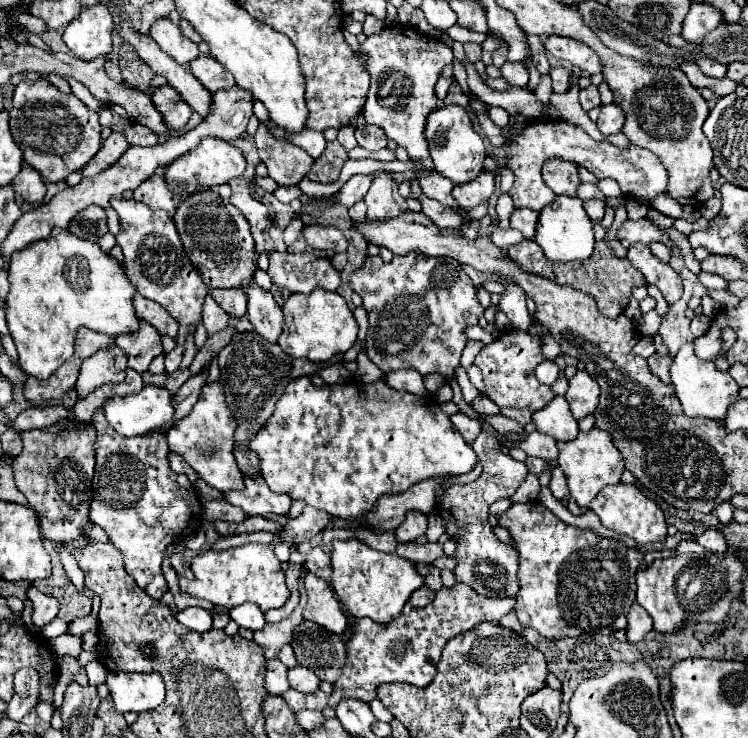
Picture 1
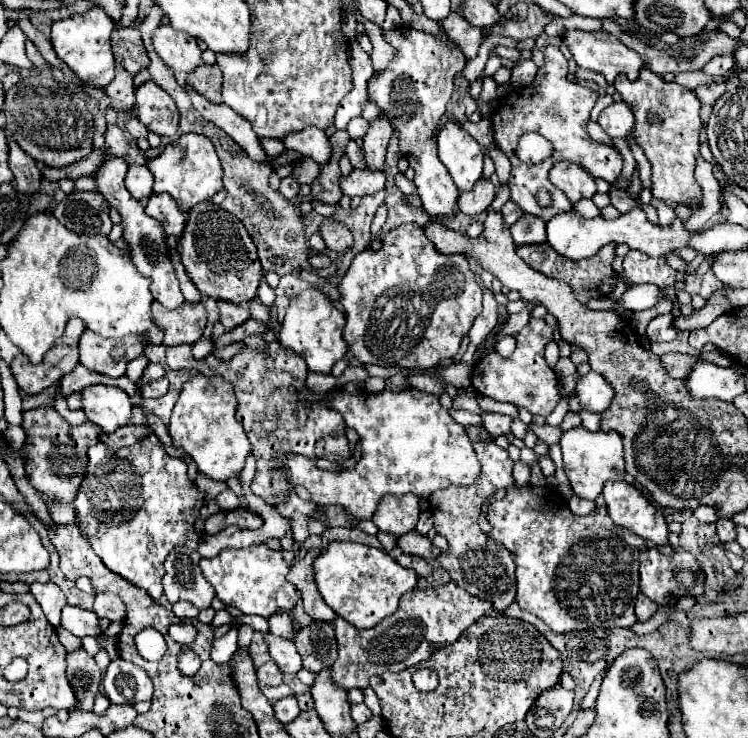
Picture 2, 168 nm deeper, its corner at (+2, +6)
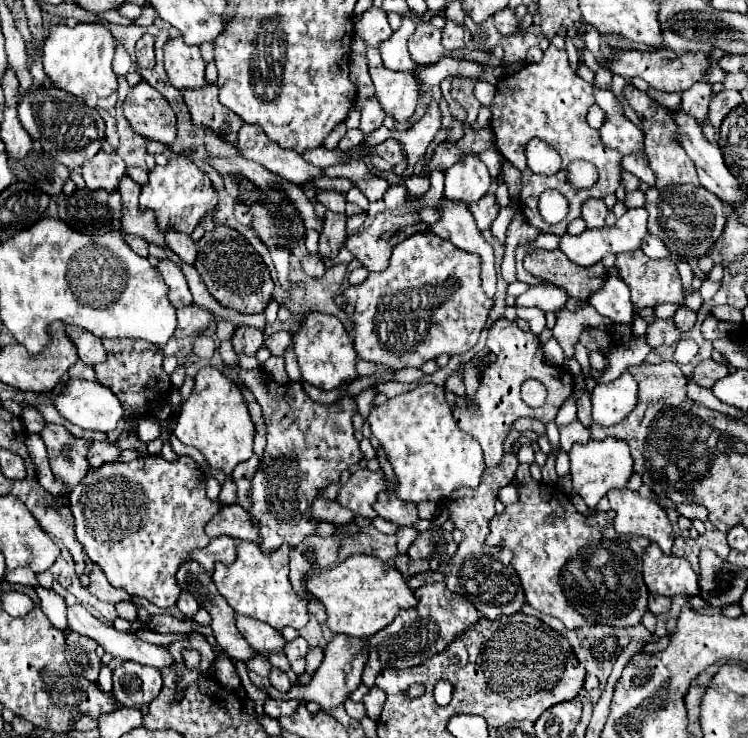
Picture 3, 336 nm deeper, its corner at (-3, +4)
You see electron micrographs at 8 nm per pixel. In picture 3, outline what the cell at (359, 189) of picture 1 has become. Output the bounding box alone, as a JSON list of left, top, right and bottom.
[368,46,420,122]

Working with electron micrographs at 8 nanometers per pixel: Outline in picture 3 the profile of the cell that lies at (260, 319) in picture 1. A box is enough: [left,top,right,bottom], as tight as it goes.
[224,368,362,552]

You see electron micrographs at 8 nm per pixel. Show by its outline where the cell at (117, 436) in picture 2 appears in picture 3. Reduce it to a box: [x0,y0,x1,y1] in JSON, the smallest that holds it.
[88,442,120,468]

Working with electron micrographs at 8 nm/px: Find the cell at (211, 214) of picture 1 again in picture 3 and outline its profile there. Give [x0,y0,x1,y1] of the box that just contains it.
[194,232,272,314]

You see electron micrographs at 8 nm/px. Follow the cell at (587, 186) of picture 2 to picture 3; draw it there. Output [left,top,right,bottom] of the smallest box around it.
[582,200,608,228]

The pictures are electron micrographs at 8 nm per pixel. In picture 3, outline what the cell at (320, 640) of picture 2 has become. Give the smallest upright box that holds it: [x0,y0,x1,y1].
[306,648,324,674]

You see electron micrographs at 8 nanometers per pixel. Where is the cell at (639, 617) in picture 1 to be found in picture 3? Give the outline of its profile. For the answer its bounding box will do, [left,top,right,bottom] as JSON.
[648,594,670,614]

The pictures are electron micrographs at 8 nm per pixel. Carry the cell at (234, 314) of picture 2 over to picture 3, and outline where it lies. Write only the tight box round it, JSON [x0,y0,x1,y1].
[232,326,264,356]

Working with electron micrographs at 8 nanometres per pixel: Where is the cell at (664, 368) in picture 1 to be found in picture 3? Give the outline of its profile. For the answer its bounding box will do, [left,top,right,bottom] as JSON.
[694,360,730,388]

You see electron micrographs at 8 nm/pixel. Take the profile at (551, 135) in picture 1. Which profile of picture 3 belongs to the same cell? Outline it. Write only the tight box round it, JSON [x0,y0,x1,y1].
[490,46,622,236]

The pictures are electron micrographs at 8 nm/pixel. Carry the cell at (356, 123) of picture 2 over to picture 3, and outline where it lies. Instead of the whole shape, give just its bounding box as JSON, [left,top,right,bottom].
[356,98,386,134]

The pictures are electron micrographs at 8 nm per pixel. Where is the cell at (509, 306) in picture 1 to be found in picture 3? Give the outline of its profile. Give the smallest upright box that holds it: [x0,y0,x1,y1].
[516,286,568,312]

